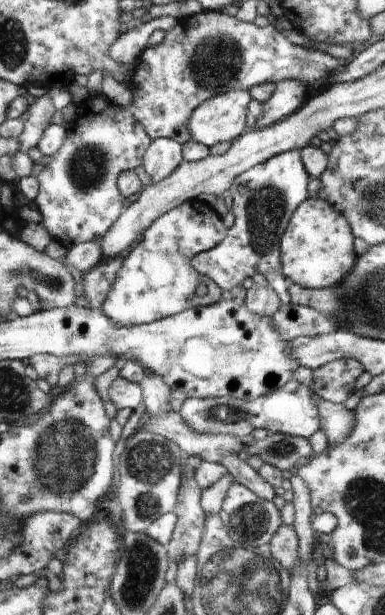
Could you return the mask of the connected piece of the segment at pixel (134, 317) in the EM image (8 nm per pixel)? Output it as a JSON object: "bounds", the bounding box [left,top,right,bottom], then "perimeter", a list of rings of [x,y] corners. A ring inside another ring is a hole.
{"bounds":[100,199,228,327],"perimeter":[[[195,199],[170,209],[151,223],[142,233],[140,242],[125,255],[100,308],[110,320],[129,327],[168,318],[190,307],[217,303],[223,299],[222,289],[197,273],[192,259],[198,253],[214,248],[227,234],[228,228],[223,224],[222,217],[211,205]],[[199,285],[206,287],[206,293],[202,296],[195,294]]]}

